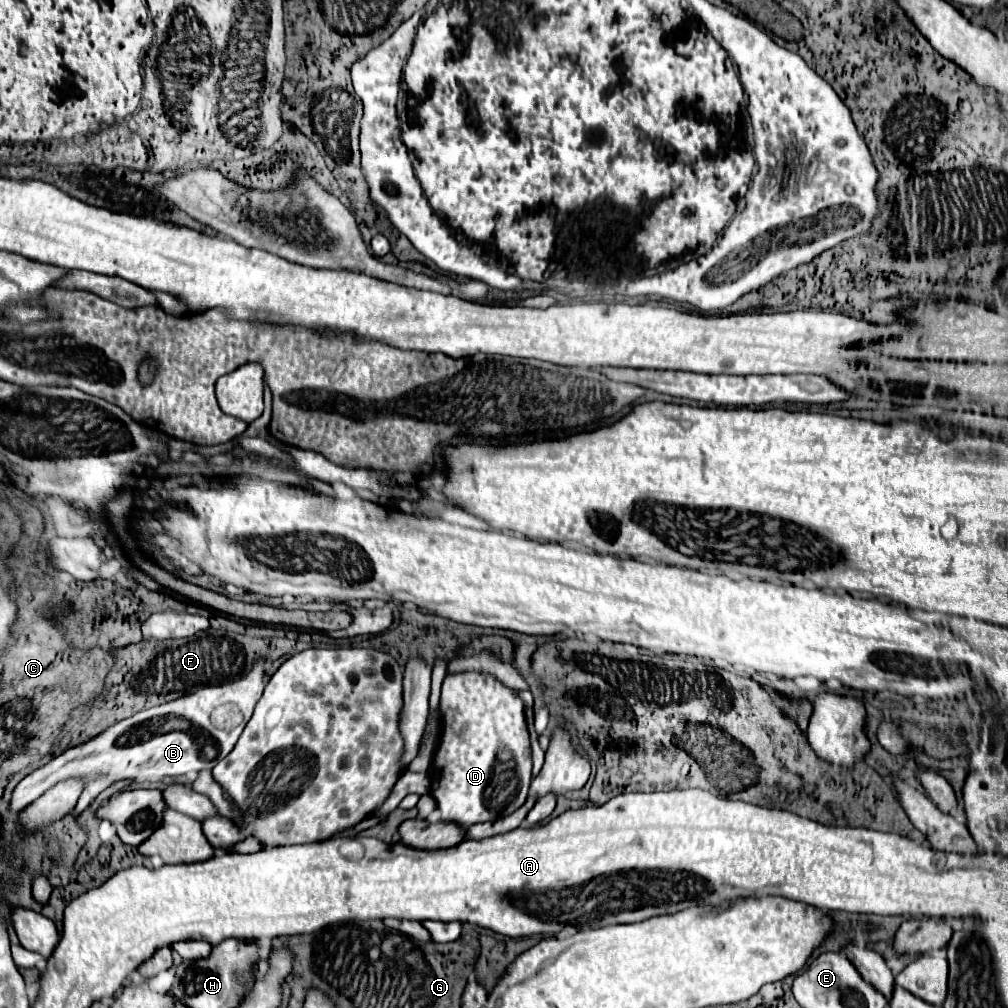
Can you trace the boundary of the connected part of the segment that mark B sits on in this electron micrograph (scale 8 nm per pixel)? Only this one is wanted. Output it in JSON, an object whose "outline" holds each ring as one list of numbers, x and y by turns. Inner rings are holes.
{"outline":[[257,661,253,671,237,681,199,689,189,697,181,697,177,701,139,711,133,717,109,727,105,733,89,739,87,743,67,749,45,767,27,775,13,791,11,809,19,811,27,807,35,799,39,799,47,789,71,777,83,779,83,791,77,801,77,813,83,813,101,791,105,791,109,785,117,781,123,779,163,781,167,777,193,775,203,769,213,769,235,747,261,695,263,695,263,661],[167,715,185,719,191,727,183,731,167,731,165,729]]}

